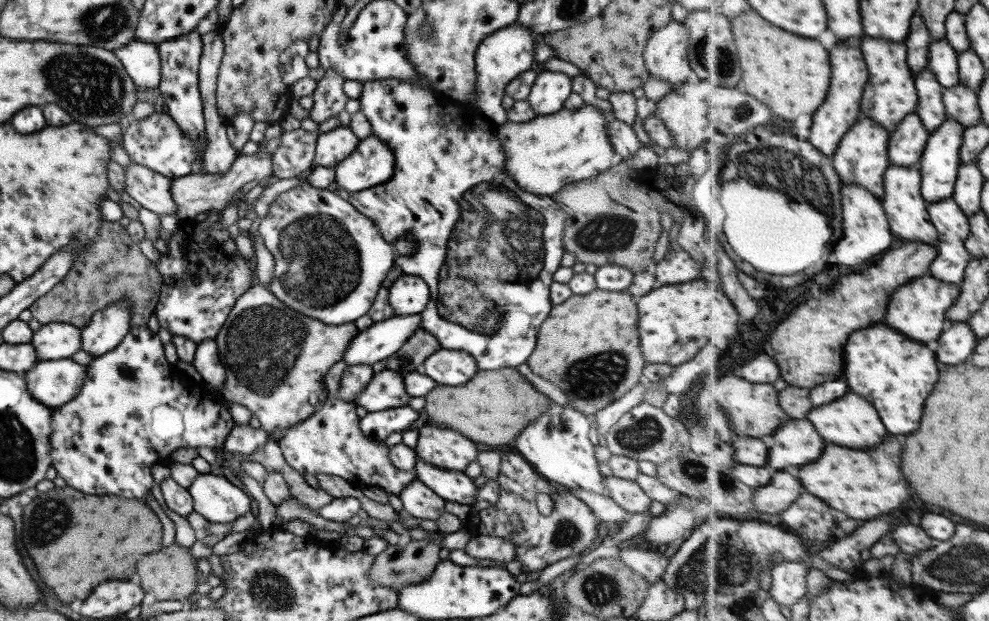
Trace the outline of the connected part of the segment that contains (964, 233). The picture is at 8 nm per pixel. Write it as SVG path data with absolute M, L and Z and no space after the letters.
M953 198L930 203L929 212L931 222L935 224L939 234L939 243L937 245L939 256L931 265L929 274L943 283L962 285L966 278L967 265L973 259L966 248L966 241L970 239L971 235L970 218L963 213L963 210Z

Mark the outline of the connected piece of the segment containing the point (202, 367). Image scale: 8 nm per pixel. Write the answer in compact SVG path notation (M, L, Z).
M214 340L204 341L196 346L191 364L200 374L201 383L211 384L218 394L225 382L225 369L221 366Z

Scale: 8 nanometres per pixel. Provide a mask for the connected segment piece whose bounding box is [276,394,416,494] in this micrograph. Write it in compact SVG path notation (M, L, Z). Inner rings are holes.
M329 394L323 406L311 416L289 427L277 441L285 462L303 474L327 474L343 478L361 491L367 488L382 490L384 494L398 494L404 486L415 480L414 470L397 470L388 460L388 448L382 442L369 440L359 430L356 405Z

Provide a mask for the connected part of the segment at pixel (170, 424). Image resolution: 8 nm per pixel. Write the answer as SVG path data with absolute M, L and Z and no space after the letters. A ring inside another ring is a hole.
M147 326L131 328L115 348L93 357L86 366L79 391L63 405L53 408L51 413L51 467L71 489L91 496L113 494L145 502L145 496L151 496L151 488L154 486L153 477L149 473L151 463L164 461L177 448L210 446L221 449L233 428L231 415L216 400L214 404L214 400L205 396L201 402L197 402L197 396L189 394L189 388L181 380L177 368L164 357L164 346L157 334Z

